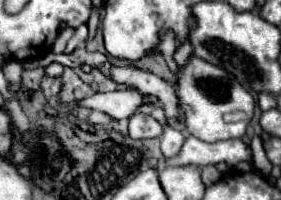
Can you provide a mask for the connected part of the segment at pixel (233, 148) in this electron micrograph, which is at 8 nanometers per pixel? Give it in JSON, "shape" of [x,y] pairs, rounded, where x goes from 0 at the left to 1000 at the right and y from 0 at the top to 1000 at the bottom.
{"shape":[[[673,675],[630,765],[630,785],[594,795],[594,825],[772,825],[772,815],[815,815],[843,825],[851,805],[886,805],[893,745],[858,695],[808,695],[808,705],[765,705],[730,715],[687,675]]]}

